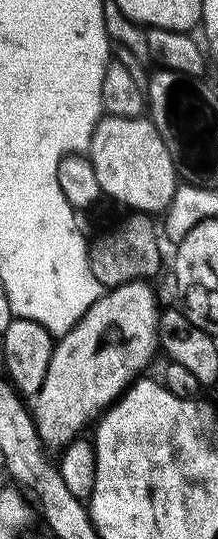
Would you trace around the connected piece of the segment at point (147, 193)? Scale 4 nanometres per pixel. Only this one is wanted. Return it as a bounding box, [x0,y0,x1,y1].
[88,116,180,215]

